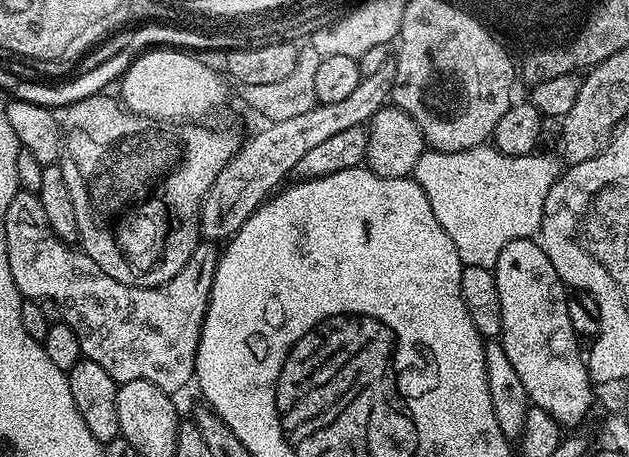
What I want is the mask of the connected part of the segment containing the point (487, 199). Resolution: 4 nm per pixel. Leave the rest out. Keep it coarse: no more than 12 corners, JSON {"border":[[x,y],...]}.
{"border":[[425,150],[411,179],[461,264],[539,233],[559,159]]}

